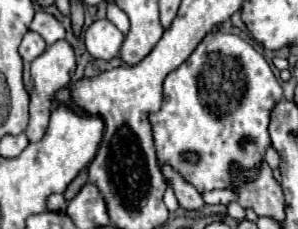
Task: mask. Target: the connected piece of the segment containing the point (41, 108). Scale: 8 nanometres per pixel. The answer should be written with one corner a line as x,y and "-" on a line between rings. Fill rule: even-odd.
57,41
55,45
49,45
45,49
45,53
31,63
33,89
29,93
29,125
25,129
29,143
43,139
43,135
47,131
49,115
51,115
51,103
55,101
55,93
71,81
73,71
75,71
75,55
73,55
73,47
67,41

